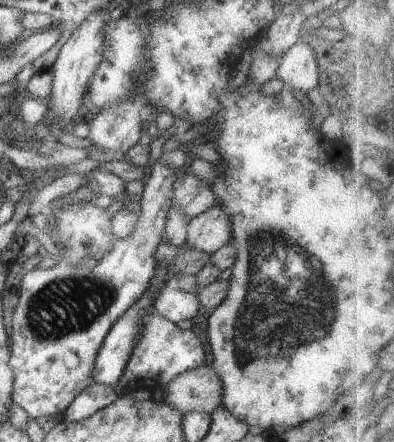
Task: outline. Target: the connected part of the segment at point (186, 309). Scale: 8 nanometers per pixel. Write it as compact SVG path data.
M167 283L158 290L152 301L152 311L169 321L197 321L203 309L196 294L180 290L177 286Z

